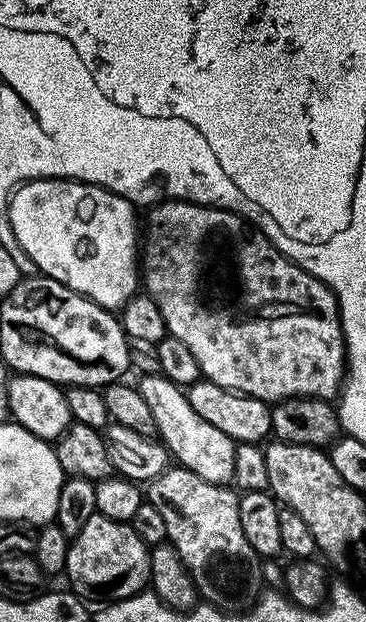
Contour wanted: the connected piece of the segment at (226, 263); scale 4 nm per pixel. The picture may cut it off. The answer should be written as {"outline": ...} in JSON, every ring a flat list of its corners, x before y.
{"outline":[[163,200,160,204,152,205,148,209,149,217,144,217,143,220,143,243,139,248,139,276,143,281,144,291,155,302,155,306,159,306,159,314,163,314,163,322,165,323,165,331,170,336,179,338,179,342,185,343,187,350,191,350,191,354,195,354,195,362,199,362,201,367,201,375,206,380,215,382,219,386,229,388,233,392,241,392,244,396,250,396,251,398,259,398,266,402,278,402,283,400,289,400,293,397,317,397,321,400,332,401,334,397,340,393,347,375,347,365,345,362,345,341,341,335,341,314,337,306,337,297,333,295,333,292,323,281,317,280,311,273,303,271,298,264,293,263,292,260,288,260,280,250,275,247,270,240,267,239,264,234,257,228,254,228,248,220,244,220,241,216,236,216,234,212,228,212,225,208,209,208,205,204,193,204,190,200]]}

